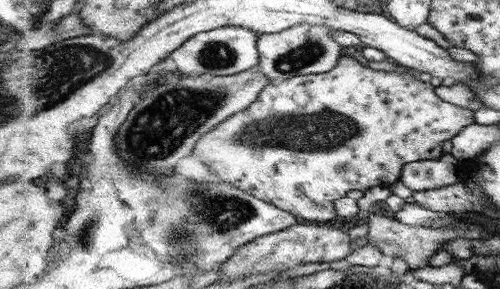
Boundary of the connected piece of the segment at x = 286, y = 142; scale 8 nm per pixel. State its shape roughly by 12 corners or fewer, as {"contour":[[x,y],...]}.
{"contour":[[345,52],[204,135],[222,182],[331,223],[471,125]]}

